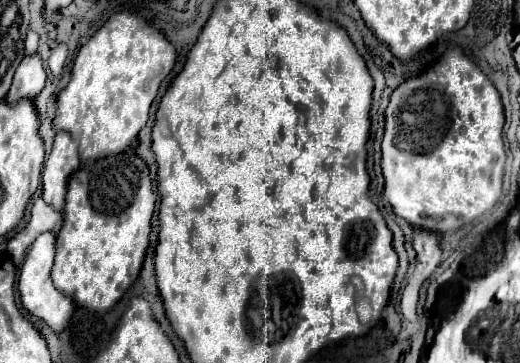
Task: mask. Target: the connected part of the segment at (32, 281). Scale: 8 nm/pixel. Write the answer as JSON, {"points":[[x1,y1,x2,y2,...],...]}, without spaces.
{"points":[[44,231,42,235,36,237,36,241,30,245,26,259,22,263,20,269,20,277,18,277,18,291,20,291,20,299,26,311,30,311,34,317,42,319,46,325,50,325,54,331,62,331,68,325,68,319,74,311,74,303,68,295,64,295,62,291,58,291,52,285,52,261,54,261,54,243,56,243,56,235,52,231]]}

